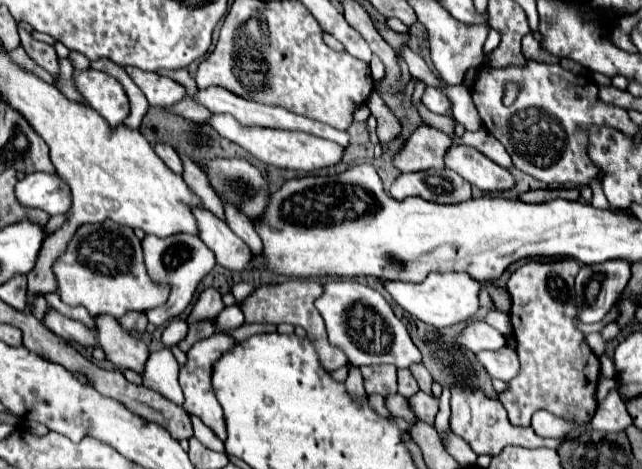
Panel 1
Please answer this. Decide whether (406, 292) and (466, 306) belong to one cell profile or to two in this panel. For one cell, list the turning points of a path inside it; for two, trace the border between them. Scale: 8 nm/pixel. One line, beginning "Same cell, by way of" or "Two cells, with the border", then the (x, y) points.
Same cell, by way of (436, 303)

